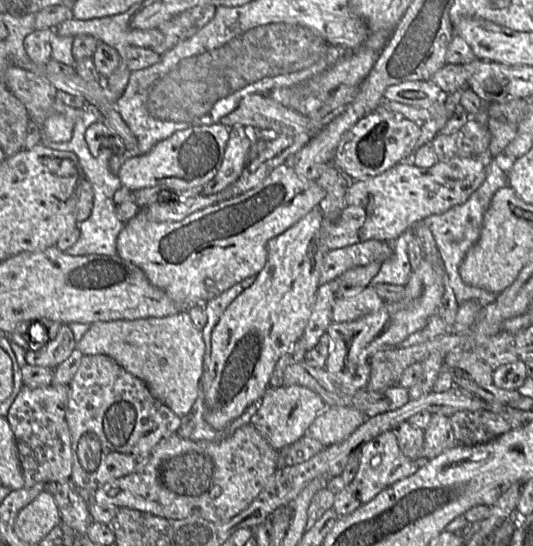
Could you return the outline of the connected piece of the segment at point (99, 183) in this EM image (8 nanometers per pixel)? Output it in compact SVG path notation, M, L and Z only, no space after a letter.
M85 109L85 113L75 122L71 139L62 143L50 141L44 134L42 123L38 124L41 132L41 144L53 150L74 153L79 160L85 180L89 181L93 188L94 199L91 214L86 220L77 225L80 230L80 236L76 243L65 251L66 254L71 256L91 254L106 256L115 255L117 237L124 227L124 223L115 213L115 206L113 203L113 196L115 192L122 187L122 183L118 175L115 175L110 171L109 160L93 157L85 140L86 130L89 128L89 126L98 121L100 121L99 113L97 113L95 110Z

